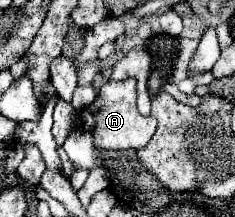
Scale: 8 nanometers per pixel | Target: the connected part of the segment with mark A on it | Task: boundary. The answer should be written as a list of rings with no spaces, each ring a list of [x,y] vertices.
[[[124,79],[124,81],[108,81],[102,85],[96,101],[84,109],[80,109],[80,123],[82,129],[92,133],[94,147],[98,149],[140,149],[144,147],[154,131],[156,131],[156,119],[154,117],[142,117],[136,109],[136,79]]]

